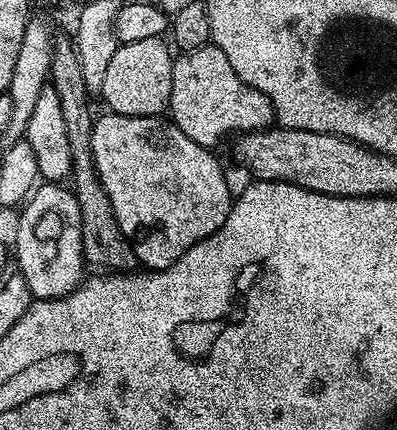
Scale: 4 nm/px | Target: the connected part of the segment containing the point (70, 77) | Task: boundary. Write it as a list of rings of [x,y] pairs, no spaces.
[[[58,38],[54,42],[52,63],[50,67],[51,84],[59,95],[59,107],[63,111],[63,123],[67,126],[67,143],[71,143],[73,171],[71,188],[81,208],[81,255],[84,264],[94,265],[94,270],[110,273],[127,273],[138,268],[139,262],[131,243],[119,231],[111,199],[103,191],[103,183],[97,174],[95,159],[91,151],[91,135],[95,113],[89,110],[91,94],[85,85],[83,71],[79,68],[76,46],[72,40]]]

